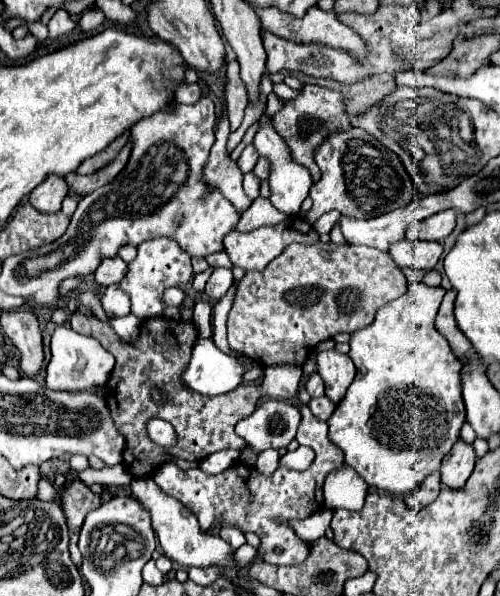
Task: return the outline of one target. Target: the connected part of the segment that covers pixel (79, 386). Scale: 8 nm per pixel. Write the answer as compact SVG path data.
M61 324L51 336L51 362L47 364L45 386L49 390L97 390L107 384L113 366L115 358L99 344L99 340L73 332L67 324Z

